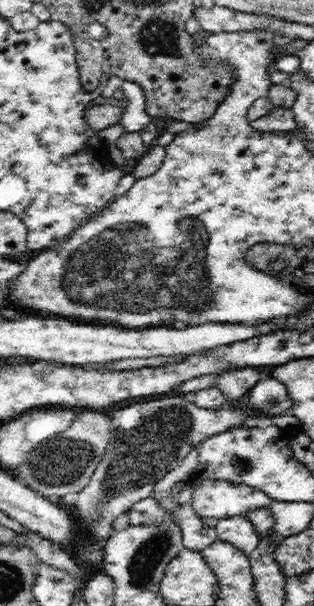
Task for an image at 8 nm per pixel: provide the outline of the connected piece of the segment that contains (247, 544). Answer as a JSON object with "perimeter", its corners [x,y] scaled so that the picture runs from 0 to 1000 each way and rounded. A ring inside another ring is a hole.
{"perimeter":[[[787,853],[707,856],[691,861],[685,873],[701,889],[755,901],[787,916],[815,908],[825,894],[818,875]]]}

